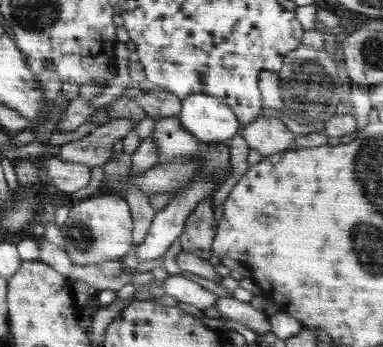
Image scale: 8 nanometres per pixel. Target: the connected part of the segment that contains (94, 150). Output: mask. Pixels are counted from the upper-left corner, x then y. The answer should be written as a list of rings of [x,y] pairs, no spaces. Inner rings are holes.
[[[112,119],[85,137],[63,144],[59,157],[64,162],[79,162],[90,167],[103,166],[112,156],[111,144],[122,139],[135,127],[132,119]]]

